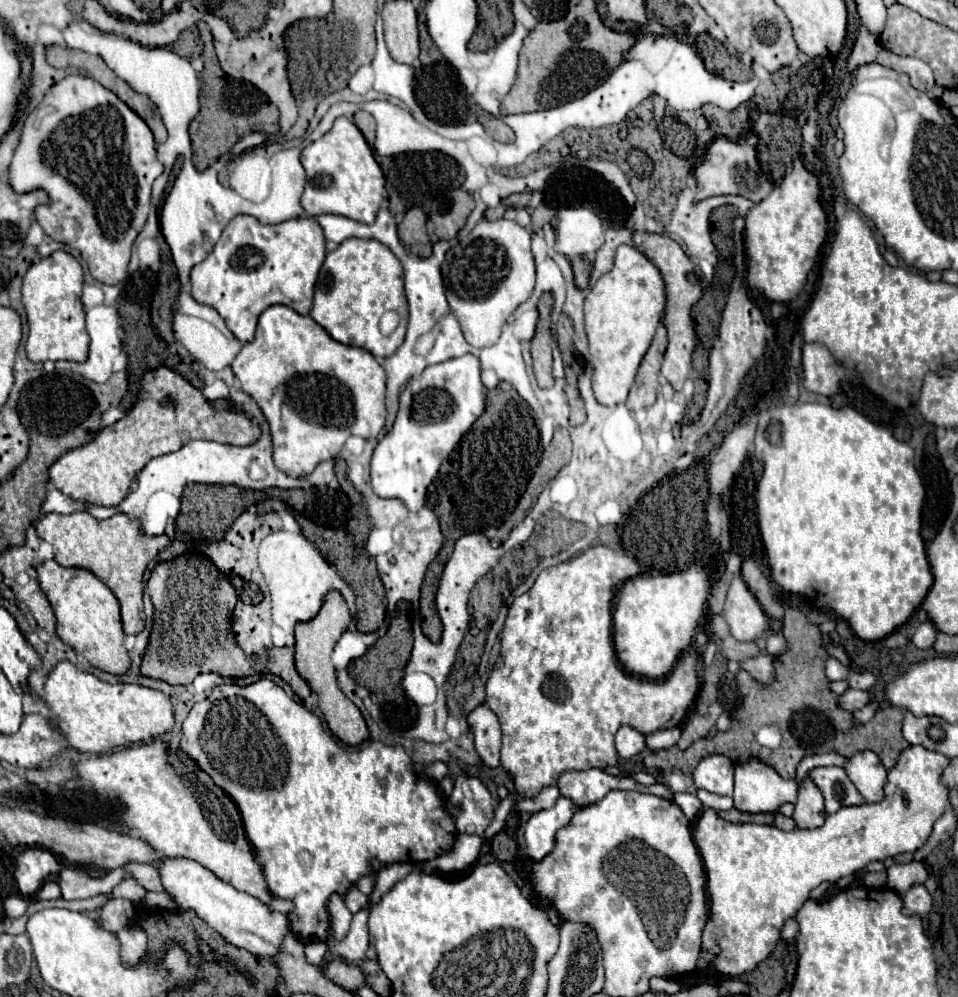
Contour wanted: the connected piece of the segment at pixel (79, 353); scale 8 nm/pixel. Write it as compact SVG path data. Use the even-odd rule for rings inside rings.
M60 250L48 258L40 258L28 268L22 286L22 304L26 308L30 326L26 344L28 360L86 362L90 340L84 328L84 306L80 302L80 294L82 294L82 266L72 254Z

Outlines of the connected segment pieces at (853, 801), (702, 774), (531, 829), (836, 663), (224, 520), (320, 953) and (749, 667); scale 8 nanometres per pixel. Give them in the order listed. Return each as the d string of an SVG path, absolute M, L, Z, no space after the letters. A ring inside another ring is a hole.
M828 766L828 768L814 768L808 774L816 786L822 790L826 808L842 808L842 806L856 806L864 804L866 800L856 790L852 780L848 778L846 770L840 766Z
M720 754L706 756L696 766L692 778L694 778L696 788L704 788L708 792L722 794L722 796L732 796L734 764L726 756L720 756Z
M560 796L552 808L532 814L526 824L526 844L532 858L540 860L554 848L556 832L572 820L572 812L576 812L576 808L578 806L572 800Z
M829 656L825 662L825 673L830 681L845 680L851 667L843 665L839 660Z
M188 484L182 496L182 510L176 520L176 532L182 536L194 536L198 540L222 540L224 532L242 514L242 490L238 486L208 486L208 484Z
M310 942L314 944L305 944L304 949L305 949L305 955L308 960L308 962L312 965L315 966L320 966L325 959L326 952L327 952L327 945L325 942ZM321 943L321 944L317 944Z
M760 652L758 658L748 658L740 662L740 668L750 672L762 684L774 682L774 656L768 652Z

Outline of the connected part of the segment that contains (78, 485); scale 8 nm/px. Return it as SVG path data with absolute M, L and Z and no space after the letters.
M160 366L144 374L142 396L122 420L98 432L90 444L66 452L50 466L48 474L50 484L74 500L96 506L118 506L128 496L138 472L156 456L176 452L190 440L216 440L222 444L250 446L258 438L260 426L248 420L242 412L236 412L232 402L210 402L178 372Z

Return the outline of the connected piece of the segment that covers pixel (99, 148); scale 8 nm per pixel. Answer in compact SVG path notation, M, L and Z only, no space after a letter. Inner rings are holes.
M66 76L56 88L50 88L38 108L28 114L10 164L10 184L18 194L38 188L44 190L50 196L50 204L38 206L34 212L42 230L52 240L76 248L86 260L94 280L118 284L128 276L132 244L146 224L150 212L150 188L162 170L164 168L156 158L154 136L136 112L102 84L96 84L96 80Z

